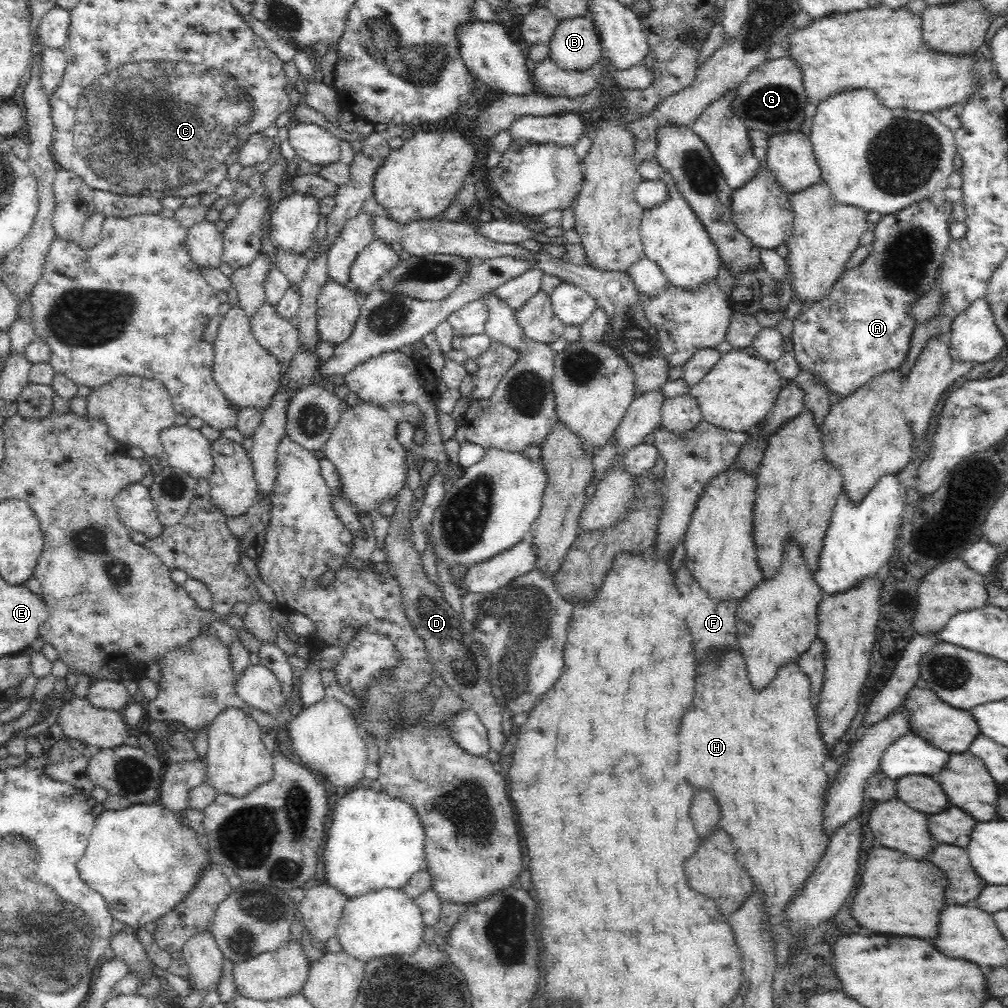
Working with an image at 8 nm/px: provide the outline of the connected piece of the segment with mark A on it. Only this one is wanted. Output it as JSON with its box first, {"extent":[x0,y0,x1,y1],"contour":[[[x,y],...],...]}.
{"extent":[792,201,952,404],"contour":[[[916,201],[904,210],[881,215],[873,230],[873,250],[865,260],[844,271],[824,300],[804,307],[800,316],[793,320],[792,347],[798,368],[826,387],[832,404],[856,392],[881,373],[897,371],[908,355],[914,326],[907,308],[914,299],[936,287],[935,274],[949,243],[946,220],[952,219],[951,208],[950,202],[948,206],[930,206],[926,202]]]}

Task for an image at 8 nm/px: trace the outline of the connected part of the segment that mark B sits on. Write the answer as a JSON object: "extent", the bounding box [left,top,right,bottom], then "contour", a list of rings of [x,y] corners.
{"extent":[550,17,604,72],"contour":[[[586,17],[562,20],[550,40],[550,58],[568,72],[585,72],[604,56],[593,21]]]}

